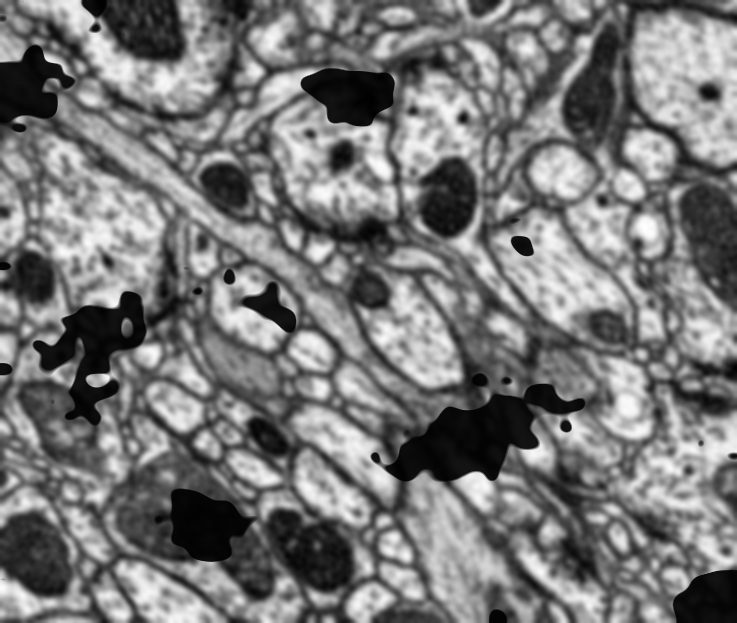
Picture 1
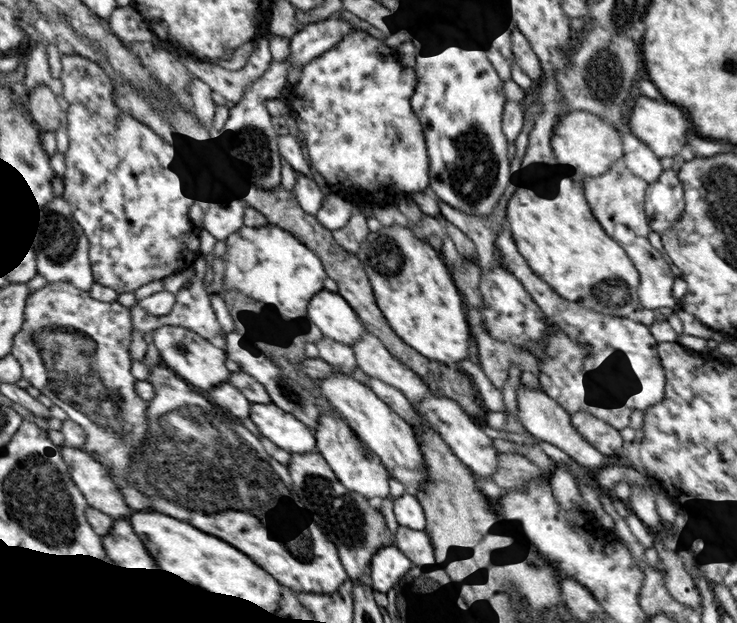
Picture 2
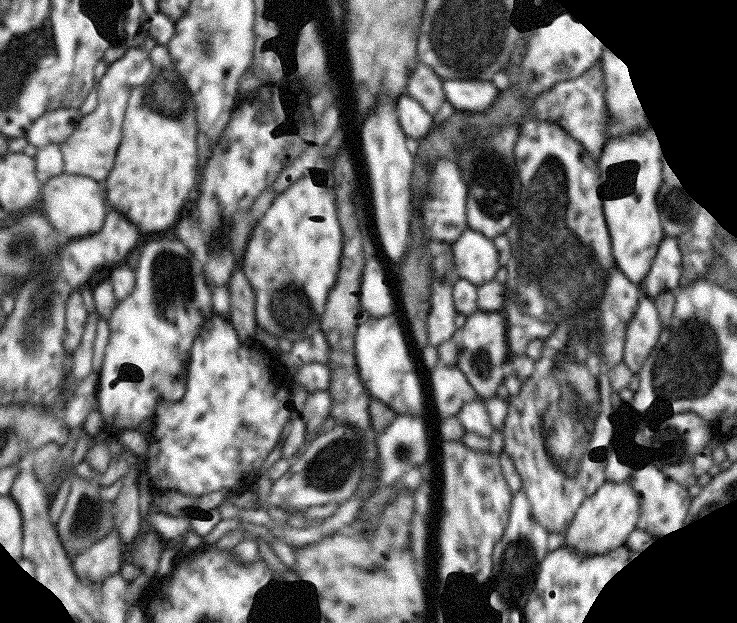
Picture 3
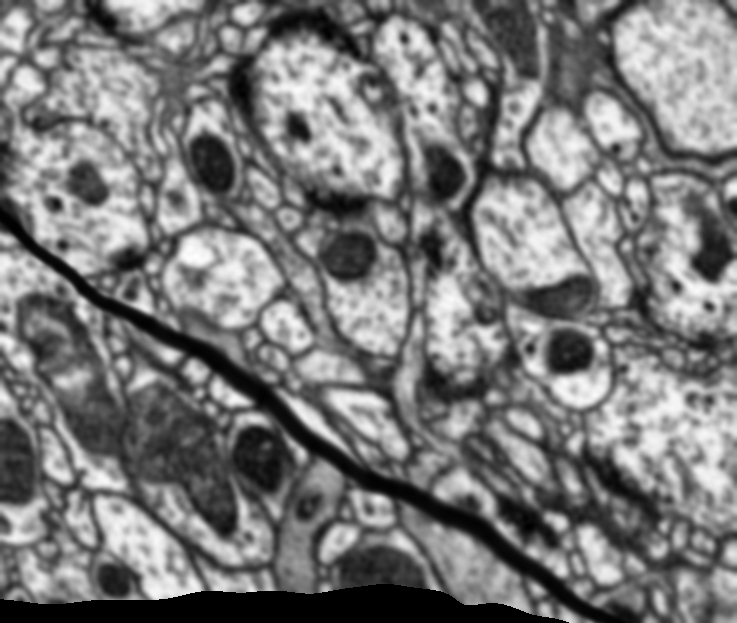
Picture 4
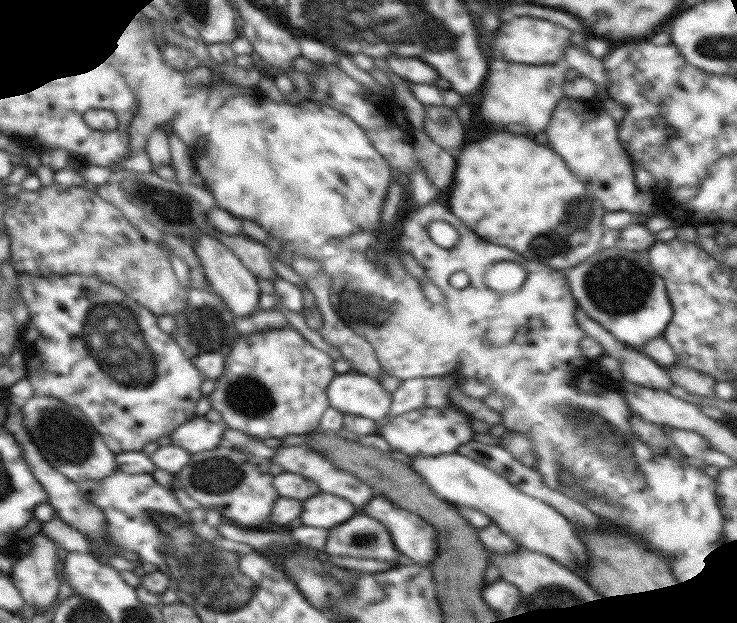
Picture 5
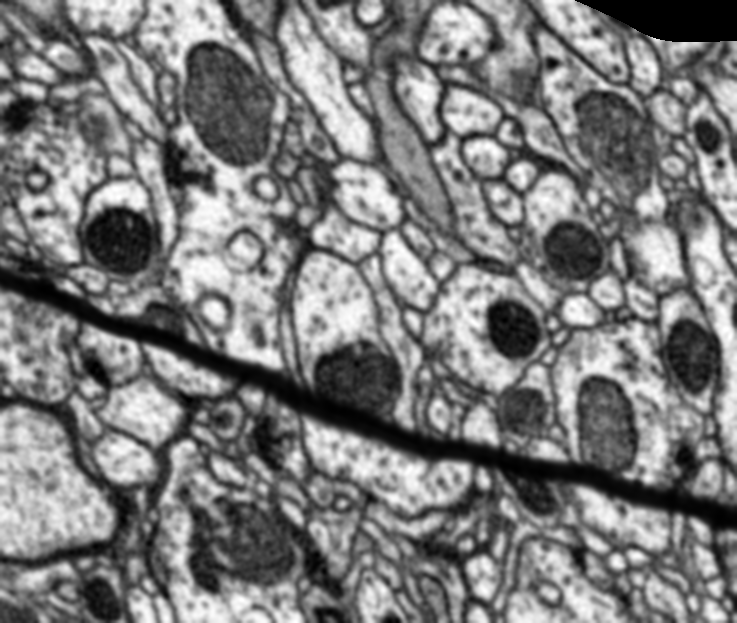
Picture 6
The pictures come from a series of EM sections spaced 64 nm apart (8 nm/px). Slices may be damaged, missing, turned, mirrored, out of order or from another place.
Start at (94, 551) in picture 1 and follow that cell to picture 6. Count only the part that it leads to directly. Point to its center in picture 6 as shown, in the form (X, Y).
(668, 112)

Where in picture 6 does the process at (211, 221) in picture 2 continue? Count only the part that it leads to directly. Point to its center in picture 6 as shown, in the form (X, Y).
(527, 410)

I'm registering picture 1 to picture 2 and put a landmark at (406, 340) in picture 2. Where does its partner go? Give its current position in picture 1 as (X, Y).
(394, 367)

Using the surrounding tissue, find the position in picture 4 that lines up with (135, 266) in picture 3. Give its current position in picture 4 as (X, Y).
(471, 144)

